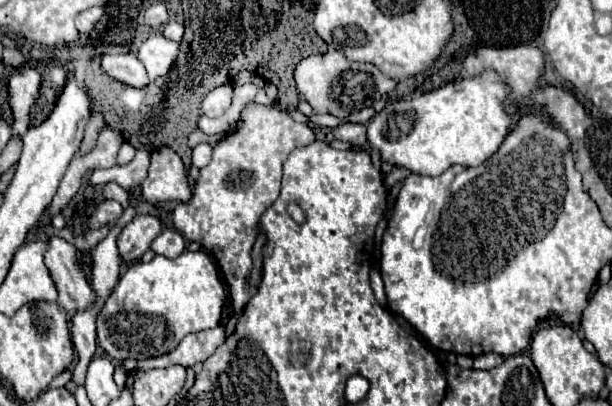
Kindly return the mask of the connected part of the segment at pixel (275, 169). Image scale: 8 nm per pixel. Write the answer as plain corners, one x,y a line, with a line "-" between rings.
250,102
242,110
242,120
244,124
214,148
212,162
200,170
192,198
174,208
174,228
180,230
184,238
200,242
204,250
208,246
218,262
234,314
240,314
252,298
248,284
252,270
250,252
258,236
260,216
280,194
282,164
294,148
308,146
316,140
308,124
294,122
286,112
278,112
270,106

